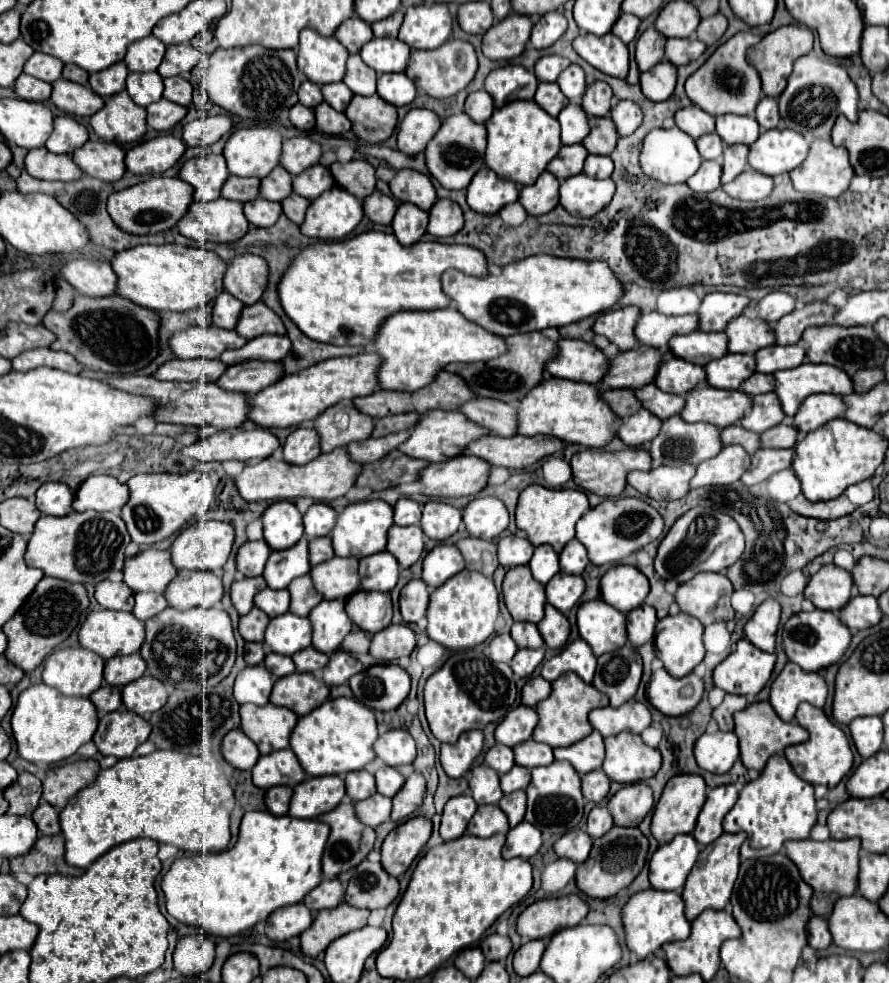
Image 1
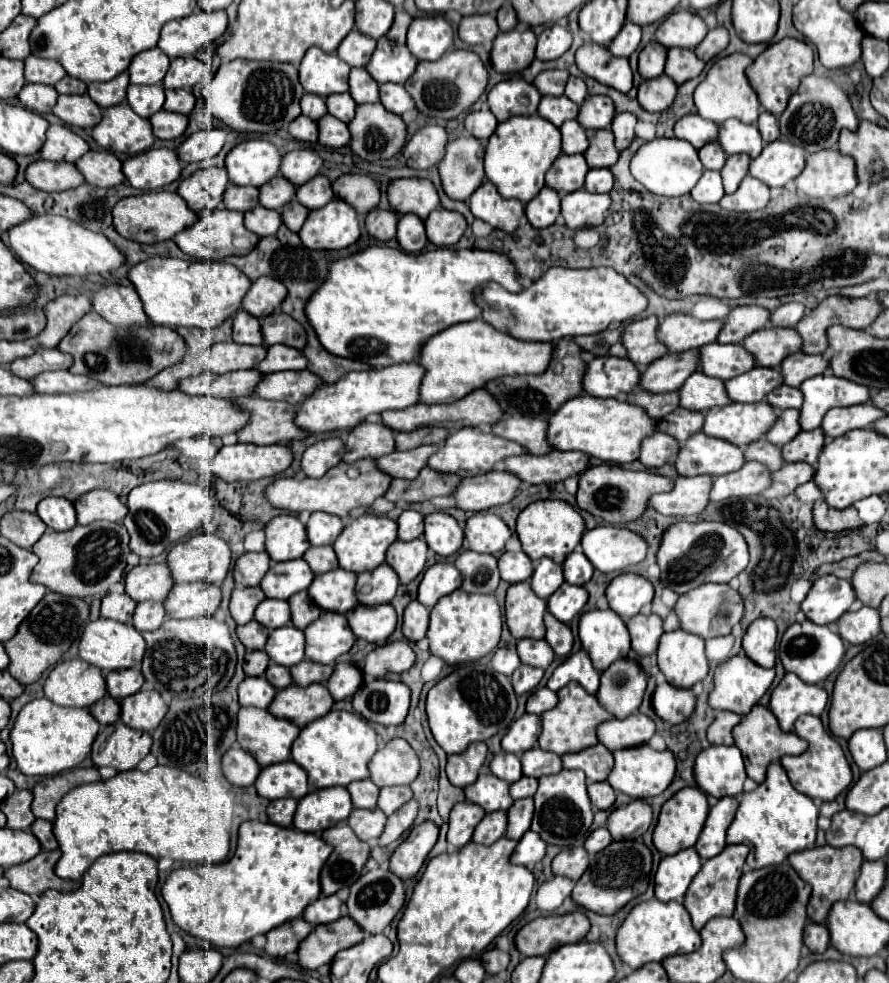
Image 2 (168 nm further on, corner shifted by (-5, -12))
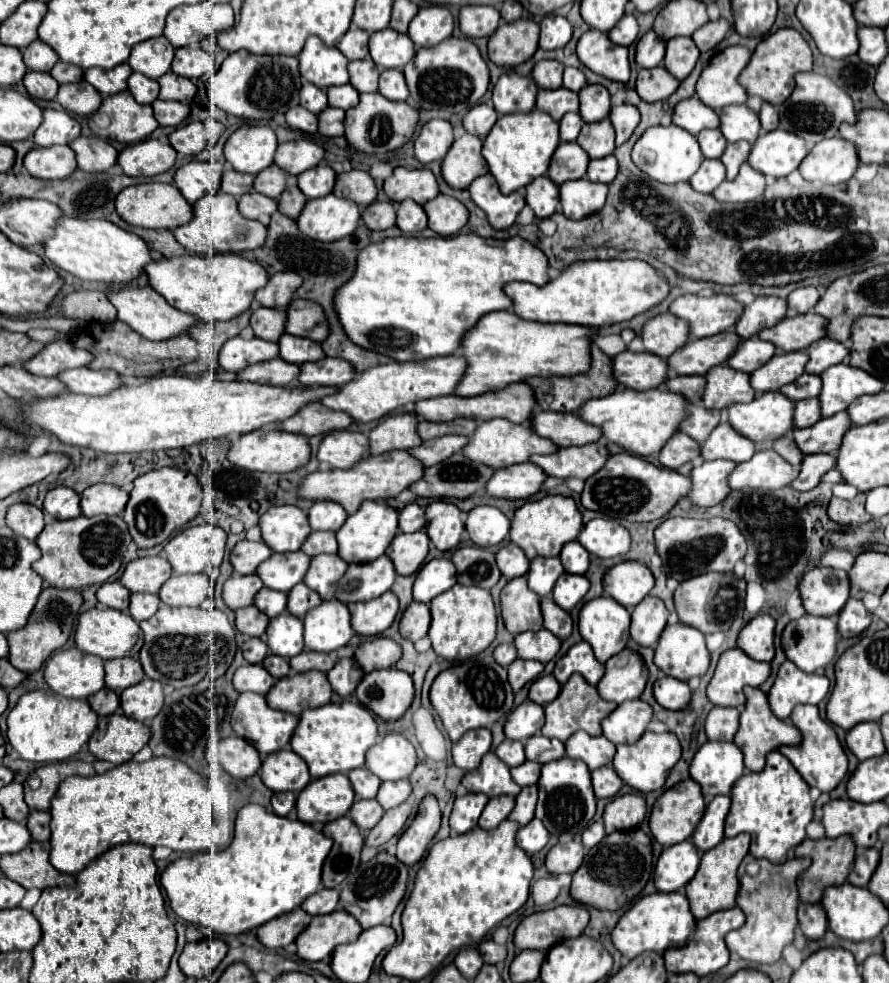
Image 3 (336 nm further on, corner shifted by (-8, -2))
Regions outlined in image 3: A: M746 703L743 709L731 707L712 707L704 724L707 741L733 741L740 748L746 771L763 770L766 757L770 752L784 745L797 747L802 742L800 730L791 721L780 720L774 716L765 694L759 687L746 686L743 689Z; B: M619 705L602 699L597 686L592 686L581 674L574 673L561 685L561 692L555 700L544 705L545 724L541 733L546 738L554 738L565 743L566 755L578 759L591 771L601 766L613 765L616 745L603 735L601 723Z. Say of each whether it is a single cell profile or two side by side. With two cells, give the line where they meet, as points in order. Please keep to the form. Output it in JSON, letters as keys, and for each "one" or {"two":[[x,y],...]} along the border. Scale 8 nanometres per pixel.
{"A":{"two":[[740,710],[738,727],[732,738],[733,740]]},"B":{"two":[[602,735],[594,736],[579,730],[575,731],[564,742]]}}

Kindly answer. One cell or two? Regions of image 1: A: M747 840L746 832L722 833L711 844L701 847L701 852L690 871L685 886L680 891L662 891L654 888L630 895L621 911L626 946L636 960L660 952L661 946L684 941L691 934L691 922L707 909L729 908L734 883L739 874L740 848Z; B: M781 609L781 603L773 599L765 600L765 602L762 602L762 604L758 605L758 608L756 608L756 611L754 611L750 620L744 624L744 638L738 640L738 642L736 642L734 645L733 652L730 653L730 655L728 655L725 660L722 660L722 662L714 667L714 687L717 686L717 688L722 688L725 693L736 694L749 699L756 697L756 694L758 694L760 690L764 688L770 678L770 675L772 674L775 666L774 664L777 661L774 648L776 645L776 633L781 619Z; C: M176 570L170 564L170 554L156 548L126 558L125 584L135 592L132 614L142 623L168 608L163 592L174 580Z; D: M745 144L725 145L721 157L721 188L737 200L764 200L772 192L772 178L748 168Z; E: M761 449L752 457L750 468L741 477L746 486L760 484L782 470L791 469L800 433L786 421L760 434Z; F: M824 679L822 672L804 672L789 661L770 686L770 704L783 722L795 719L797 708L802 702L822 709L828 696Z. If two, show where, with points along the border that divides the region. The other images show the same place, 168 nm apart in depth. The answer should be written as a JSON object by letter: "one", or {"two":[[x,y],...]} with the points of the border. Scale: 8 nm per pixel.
{"A":{"two":[[680,891],[684,902],[683,913],[690,923]]},"B":{"two":[[744,637],[759,649],[773,653]]},"C":{"two":[[135,593],[148,590],[162,594]]},"D":{"two":[[747,166],[734,179],[721,184]]},"E":{"two":[[761,448],[778,448],[794,448]]},"F":"one"}

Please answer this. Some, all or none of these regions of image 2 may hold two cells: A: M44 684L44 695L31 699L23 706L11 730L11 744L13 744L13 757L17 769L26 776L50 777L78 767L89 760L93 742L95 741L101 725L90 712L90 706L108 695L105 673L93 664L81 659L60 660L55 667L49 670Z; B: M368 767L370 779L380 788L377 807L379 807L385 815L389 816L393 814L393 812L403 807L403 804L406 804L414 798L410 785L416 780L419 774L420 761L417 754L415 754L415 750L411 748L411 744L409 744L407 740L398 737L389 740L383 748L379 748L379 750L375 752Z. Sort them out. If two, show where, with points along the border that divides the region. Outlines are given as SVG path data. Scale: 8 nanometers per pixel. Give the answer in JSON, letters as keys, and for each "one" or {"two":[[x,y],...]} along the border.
{"A":{"two":[[43,696],[59,705],[89,709]]},"B":{"two":[[409,785],[385,785],[380,789]]}}

